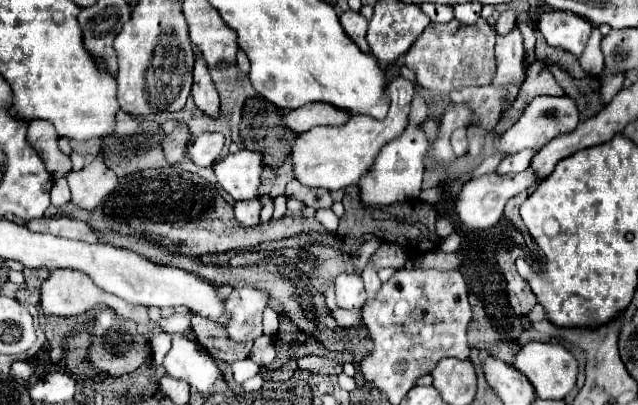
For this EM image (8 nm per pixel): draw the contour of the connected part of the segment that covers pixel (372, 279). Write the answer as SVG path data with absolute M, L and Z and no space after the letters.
M368 263L366 265L366 269L364 269L364 273L362 273L362 281L364 281L364 285L366 285L366 293L368 293L368 297L372 299L374 295L376 295L376 291L380 289L380 279L378 279L378 275L376 275L376 267L372 265L372 263Z

